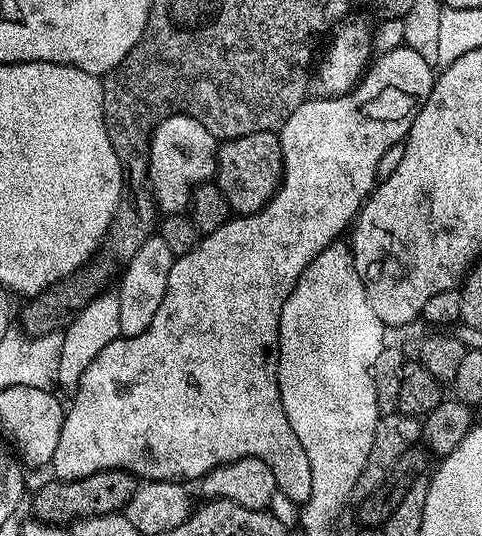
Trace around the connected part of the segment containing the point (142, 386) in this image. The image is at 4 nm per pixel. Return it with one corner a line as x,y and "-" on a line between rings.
406,44
395,45
379,52
369,62
368,68
362,74
357,85
349,93
337,95
318,95
307,99
288,115
278,133
278,142
282,148
282,184
274,193
274,198
258,213
231,216
216,231
205,234
192,251
175,256
172,271
168,271
168,287
164,291
164,299
160,302
160,311
152,318
152,323
146,333
135,337
117,337
92,363
88,363
88,371
84,371
84,379
80,379
77,389
73,390
74,402
66,409
66,418
60,427
60,443
56,443
56,455
52,462
53,476
59,481
75,481
84,479
96,471
105,469
126,469
135,478
146,481
177,481
179,483
197,482
210,469
217,465
227,465
236,459
255,457
268,463
269,469
278,484
278,493
286,496
290,501
305,503
312,491
312,467
308,464
308,455
296,439
296,431
292,431
292,423
288,423
288,415
284,415
284,403
280,399
278,386
278,320
280,311
292,295
292,287
300,279
302,272
330,245
339,240
338,237
351,228
352,222
358,215
367,197
376,188
377,164
388,147
398,142
405,142
406,133
412,127
418,109
426,102
436,80
435,70
417,51
412,51

